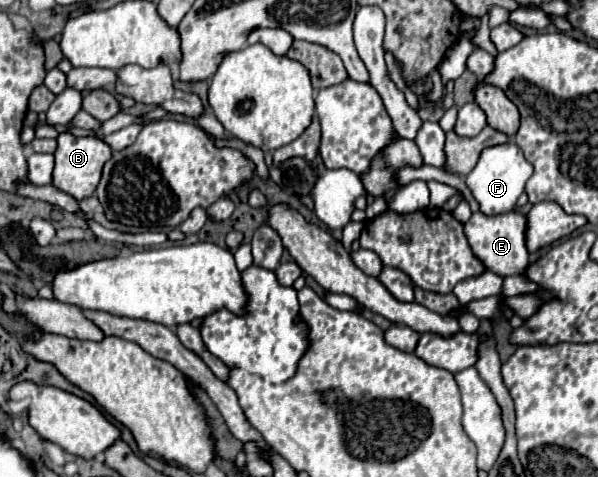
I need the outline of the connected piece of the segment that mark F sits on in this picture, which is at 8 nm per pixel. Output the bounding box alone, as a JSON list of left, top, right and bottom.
[466,141,532,215]

